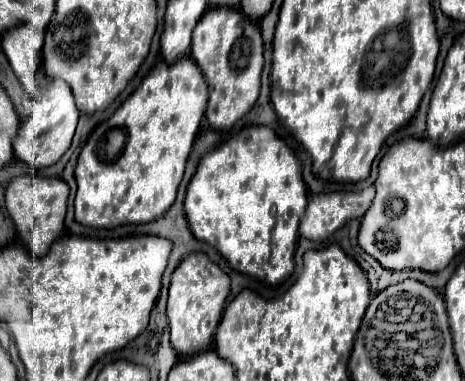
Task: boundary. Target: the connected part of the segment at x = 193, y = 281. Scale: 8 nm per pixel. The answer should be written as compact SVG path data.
M189 254L173 272L171 288L169 288L169 302L167 302L167 316L169 316L169 334L173 350L187 358L195 356L197 352L209 350L215 328L221 320L225 302L229 296L229 276L211 262L205 254Z

